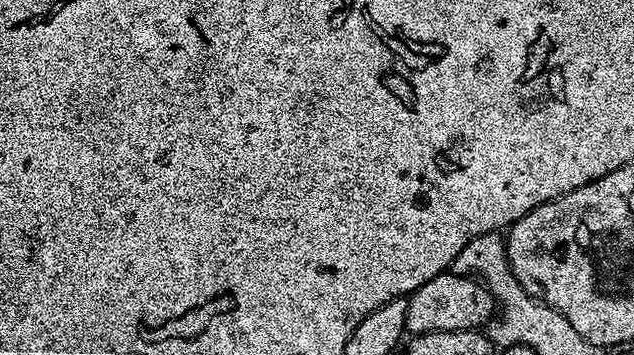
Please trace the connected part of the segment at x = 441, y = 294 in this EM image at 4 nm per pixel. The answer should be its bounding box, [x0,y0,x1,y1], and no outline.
[407,273,497,336]

